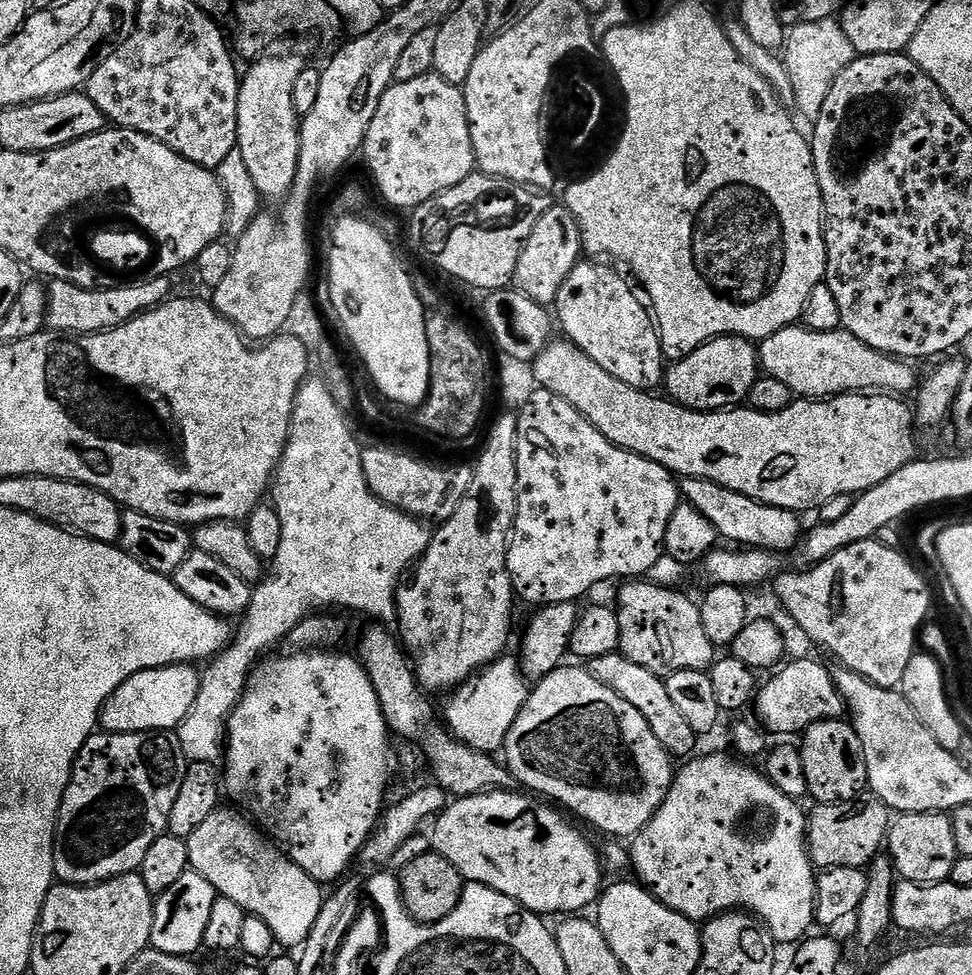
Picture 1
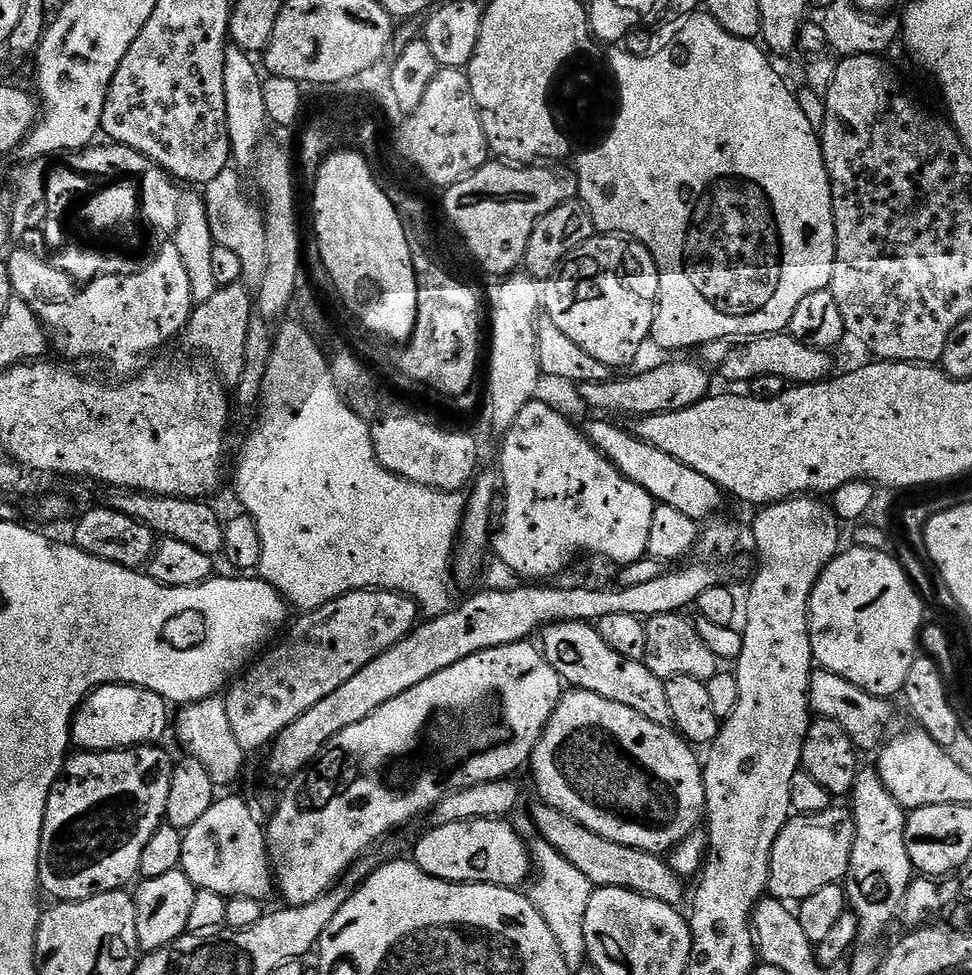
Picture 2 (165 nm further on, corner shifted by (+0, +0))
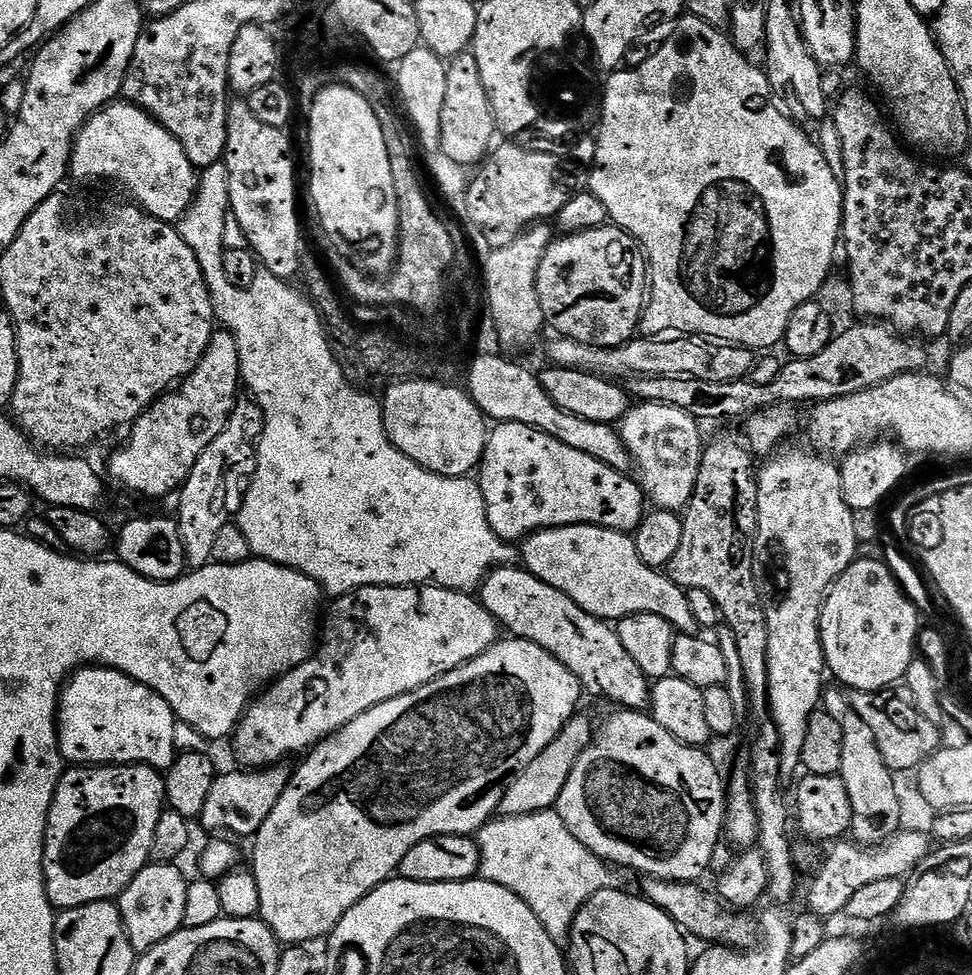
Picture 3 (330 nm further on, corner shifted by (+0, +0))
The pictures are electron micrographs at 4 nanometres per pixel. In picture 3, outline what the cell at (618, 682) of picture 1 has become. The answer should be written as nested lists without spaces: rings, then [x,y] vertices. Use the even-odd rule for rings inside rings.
[[[493,568],[478,589],[478,599],[505,633],[542,646],[573,672],[581,685],[597,688],[606,699],[617,700],[617,705],[628,710],[640,710],[649,703],[650,681],[638,670],[638,662],[626,654],[622,642],[618,642],[615,627],[582,610],[578,602],[530,574],[527,568]]]

